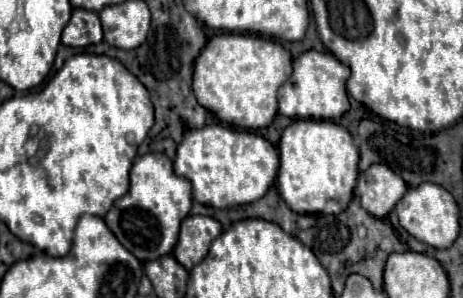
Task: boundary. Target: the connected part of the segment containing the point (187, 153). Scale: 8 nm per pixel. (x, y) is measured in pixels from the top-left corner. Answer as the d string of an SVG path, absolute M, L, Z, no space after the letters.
M206 125L196 131L186 131L174 159L176 175L182 175L192 185L194 201L228 209L258 201L274 183L278 173L278 151L264 137L228 125Z

